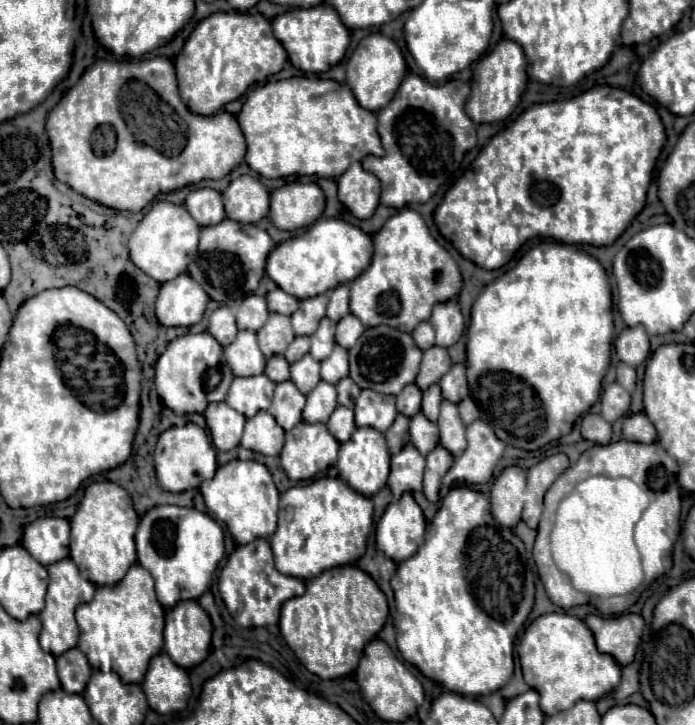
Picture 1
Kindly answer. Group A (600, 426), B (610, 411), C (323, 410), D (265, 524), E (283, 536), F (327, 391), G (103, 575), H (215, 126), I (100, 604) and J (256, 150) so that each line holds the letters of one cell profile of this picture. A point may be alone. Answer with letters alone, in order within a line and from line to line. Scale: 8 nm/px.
A
B
C F
D
E
G
H
I
J

